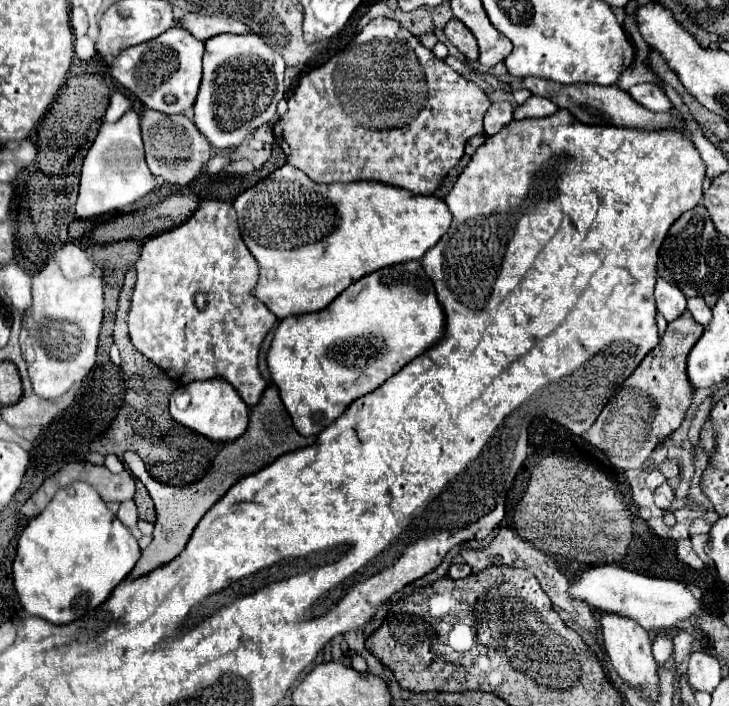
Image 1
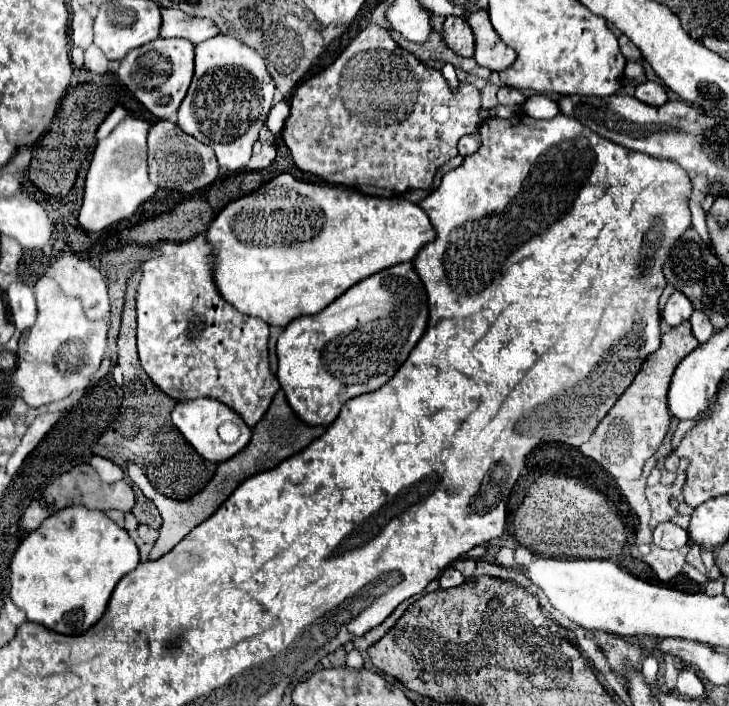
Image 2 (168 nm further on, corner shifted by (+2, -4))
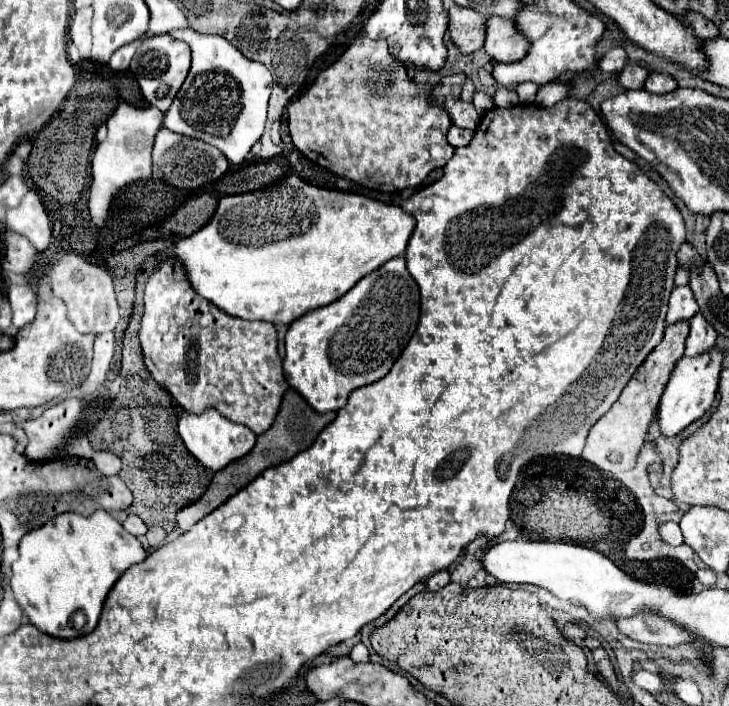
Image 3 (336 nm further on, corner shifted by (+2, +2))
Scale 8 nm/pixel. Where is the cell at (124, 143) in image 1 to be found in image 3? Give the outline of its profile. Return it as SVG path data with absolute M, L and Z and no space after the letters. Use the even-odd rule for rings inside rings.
M118 104L118 110L114 110L114 114L108 118L106 126L108 126L108 136L104 142L100 142L94 150L92 156L92 186L90 186L90 216L92 222L102 228L102 222L106 222L108 218L108 210L110 210L110 200L104 196L104 184L116 184L116 168L138 168L140 172L146 174L146 166L150 166L152 172L152 146L154 146L154 136L158 132L158 128L162 126L162 118L164 114L154 108L136 108L132 104Z

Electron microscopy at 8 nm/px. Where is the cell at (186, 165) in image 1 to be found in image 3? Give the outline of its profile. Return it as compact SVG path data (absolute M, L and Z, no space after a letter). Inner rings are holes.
M160 128L156 134L152 160L154 160L154 176L170 182L176 188L200 188L208 182L218 180L230 166L228 158L218 148L206 142L198 142L198 140L174 134L166 128Z

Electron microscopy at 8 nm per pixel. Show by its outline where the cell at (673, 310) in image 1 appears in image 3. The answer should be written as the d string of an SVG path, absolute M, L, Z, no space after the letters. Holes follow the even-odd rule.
M676 286L670 296L666 322L676 324L680 320L690 320L694 314L698 314L698 302L696 302L690 286Z

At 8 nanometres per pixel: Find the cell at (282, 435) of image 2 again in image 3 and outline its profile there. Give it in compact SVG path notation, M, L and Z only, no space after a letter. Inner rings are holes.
M288 390L286 396L284 396L284 402L282 402L282 410L278 412L278 418L276 418L276 424L274 428L270 428L266 434L260 434L258 440L256 440L256 446L254 450L246 456L246 458L240 458L238 462L232 462L226 470L220 470L218 474L214 474L206 494L182 508L182 512L178 512L176 520L178 520L178 528L180 530L190 530L196 522L200 522L204 516L208 516L210 512L214 512L220 504L224 504L230 496L234 496L236 492L240 492L244 486L248 486L260 472L264 472L266 468L272 468L272 466L278 466L282 462L288 462L292 460L298 452L306 450L312 446L312 442L318 438L318 434L336 418L336 412L326 412L326 414L320 414L316 412L314 408L310 408L310 404L296 392L296 390Z

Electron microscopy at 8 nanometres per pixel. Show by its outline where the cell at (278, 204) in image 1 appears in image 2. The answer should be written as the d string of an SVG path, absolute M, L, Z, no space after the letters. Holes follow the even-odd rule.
M290 172L278 174L258 190L224 206L208 228L208 242L216 250L214 280L222 298L242 314L282 328L294 318L318 314L362 278L398 262L412 262L434 238L436 232L426 212L406 198L374 198L340 186L302 182Z

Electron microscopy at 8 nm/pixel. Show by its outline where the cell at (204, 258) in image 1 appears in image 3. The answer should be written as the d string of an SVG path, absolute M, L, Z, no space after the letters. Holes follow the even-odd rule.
M176 260L158 264L158 270L148 278L144 290L144 316L140 326L140 344L144 362L154 380L170 392L176 404L188 414L200 414L206 408L216 408L230 422L248 426L256 436L264 434L278 414L282 398L288 390L288 382L282 370L282 358L278 356L278 334L270 322L248 322L224 314L212 302L200 298L184 272L184 266Z

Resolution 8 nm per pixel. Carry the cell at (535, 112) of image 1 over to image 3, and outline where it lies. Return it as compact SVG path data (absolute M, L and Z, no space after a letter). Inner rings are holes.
M550 82L550 84L546 84L546 86L542 86L542 88L538 90L536 104L538 104L538 106L554 106L556 102L564 100L566 96L570 96L570 90L572 90L570 84Z

